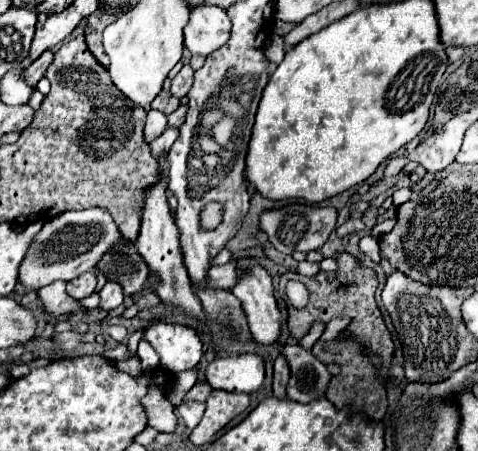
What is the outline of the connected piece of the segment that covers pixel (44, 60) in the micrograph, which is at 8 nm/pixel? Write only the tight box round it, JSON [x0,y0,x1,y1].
[25,50,53,88]

